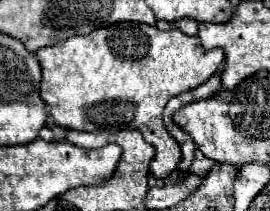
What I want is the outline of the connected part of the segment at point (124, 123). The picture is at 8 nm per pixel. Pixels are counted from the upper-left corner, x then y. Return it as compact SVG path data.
M118 23L110 27L96 29L88 35L78 35L52 47L42 47L36 53L42 67L40 97L50 107L50 115L56 125L76 131L116 131L116 129L138 129L142 131L146 143L152 143L156 157L150 163L150 173L156 179L166 179L176 171L182 153L178 143L170 137L162 123L162 111L166 103L184 91L196 89L206 83L224 61L222 49L206 51L198 37L190 37L180 29L160 31L158 27L146 23Z

